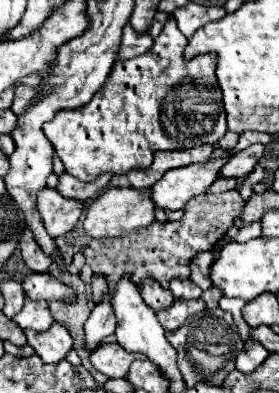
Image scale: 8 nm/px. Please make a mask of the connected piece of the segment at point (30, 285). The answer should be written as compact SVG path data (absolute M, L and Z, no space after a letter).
M28 274L22 280L24 292L32 300L60 300L60 302L76 302L76 290L58 282L50 274Z

